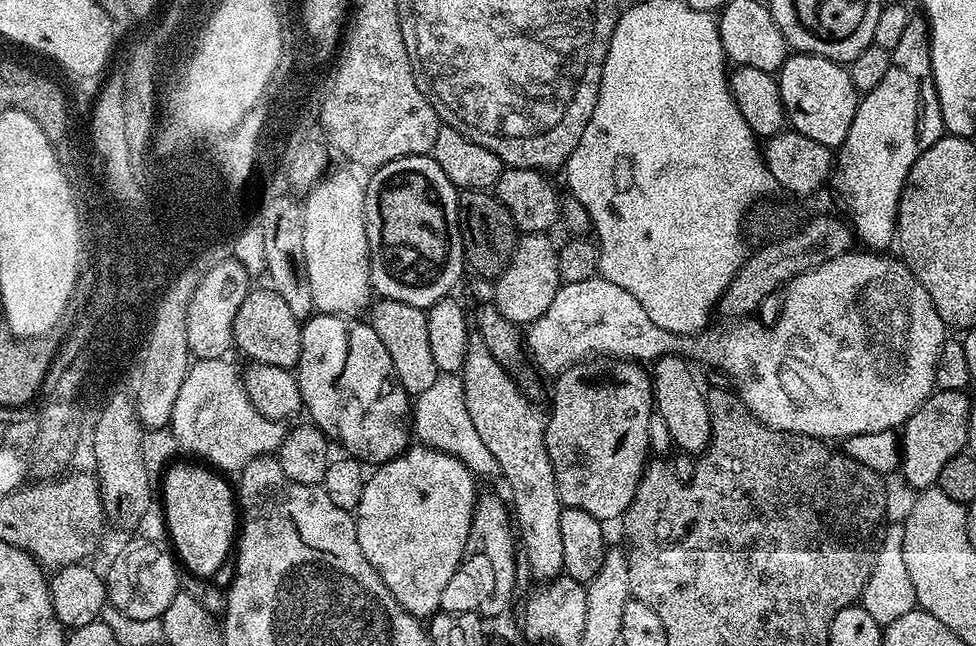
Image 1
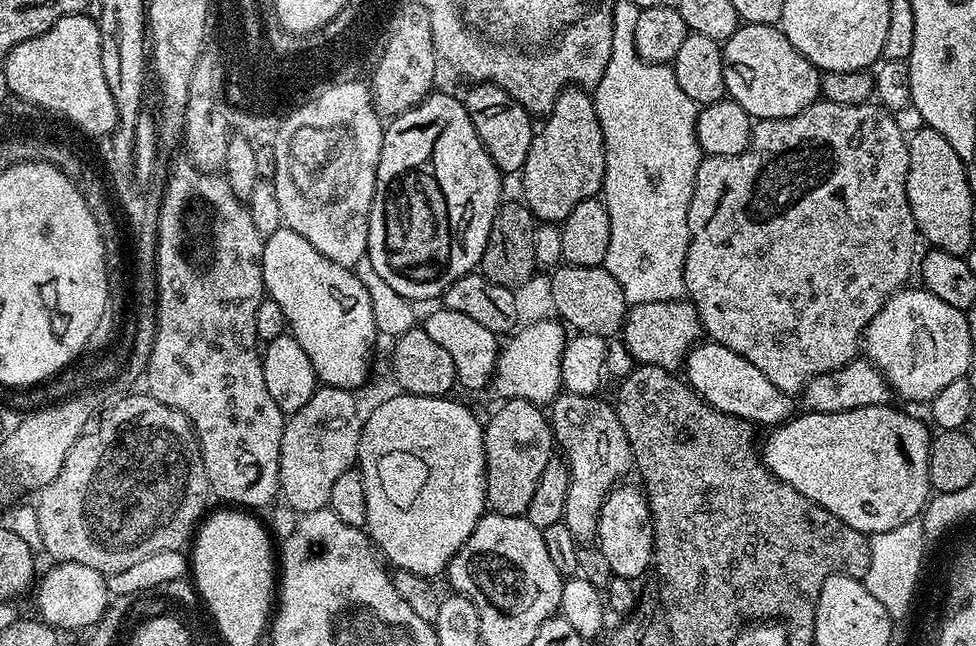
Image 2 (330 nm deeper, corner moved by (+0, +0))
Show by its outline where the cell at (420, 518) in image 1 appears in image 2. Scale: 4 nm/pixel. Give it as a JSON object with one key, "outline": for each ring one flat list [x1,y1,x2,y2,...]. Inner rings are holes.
{"outline":[[395,394,389,400,384,400,372,413,367,413,360,429,360,445,356,459,362,474,362,482,366,482,366,532,373,545,382,553,383,559,389,565,405,572,413,572,419,576,436,578,436,575,447,569,448,563,454,558,454,554,470,538,475,530,476,523,486,512,485,501,485,457,483,448,484,427,482,420,475,416,470,409,448,396,409,396,407,394]]}

